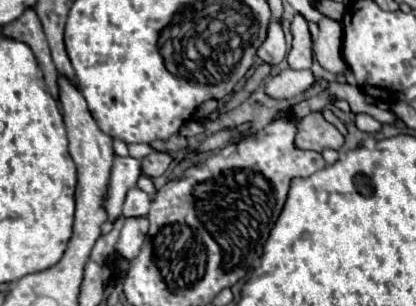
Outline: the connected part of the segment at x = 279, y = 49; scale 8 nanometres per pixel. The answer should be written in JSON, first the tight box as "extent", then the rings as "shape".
{"extent":[258,20,286,64],"shape":[[[272,20],[268,26],[268,36],[258,48],[258,56],[268,64],[278,64],[280,60],[284,60],[284,54],[286,54],[286,40],[284,40],[282,26],[280,22]]]}

